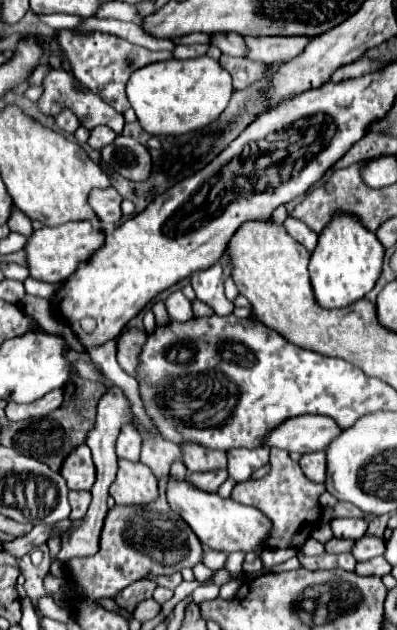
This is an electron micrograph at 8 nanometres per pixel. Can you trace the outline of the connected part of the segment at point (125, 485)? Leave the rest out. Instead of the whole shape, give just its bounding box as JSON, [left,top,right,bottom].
[111,460,159,506]

